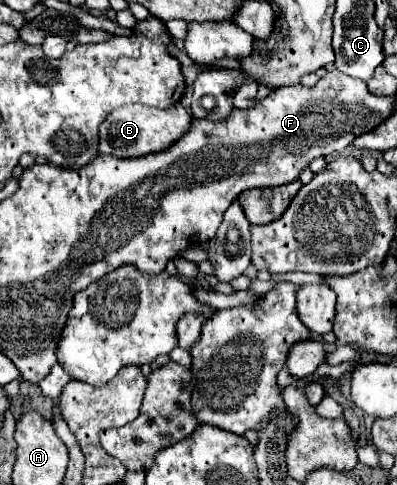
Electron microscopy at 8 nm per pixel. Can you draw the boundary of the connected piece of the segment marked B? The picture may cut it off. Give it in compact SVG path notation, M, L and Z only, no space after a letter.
M178 103L168 109L156 109L146 105L122 105L112 109L104 123L100 125L100 153L114 157L142 157L152 151L160 151L170 147L176 139L182 137L190 127L190 115Z

